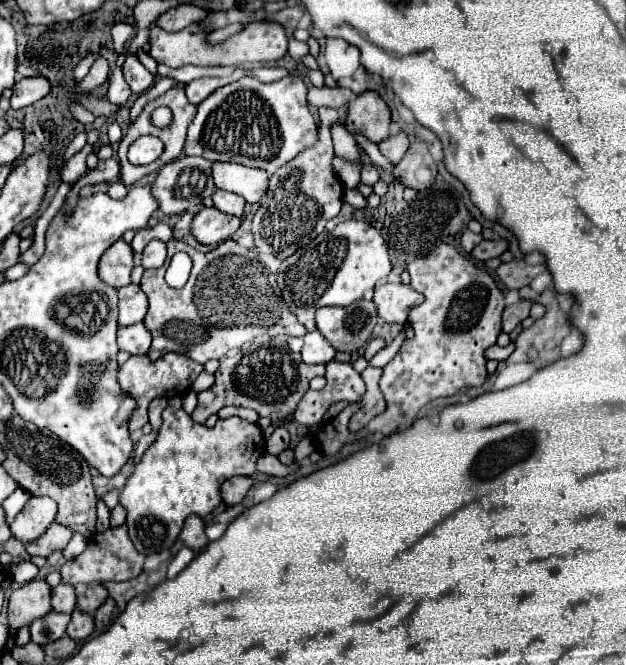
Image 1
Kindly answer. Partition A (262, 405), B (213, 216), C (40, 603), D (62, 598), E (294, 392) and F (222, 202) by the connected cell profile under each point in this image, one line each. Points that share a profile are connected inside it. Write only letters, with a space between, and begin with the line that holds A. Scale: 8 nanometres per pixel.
A E
B
C
D
F

